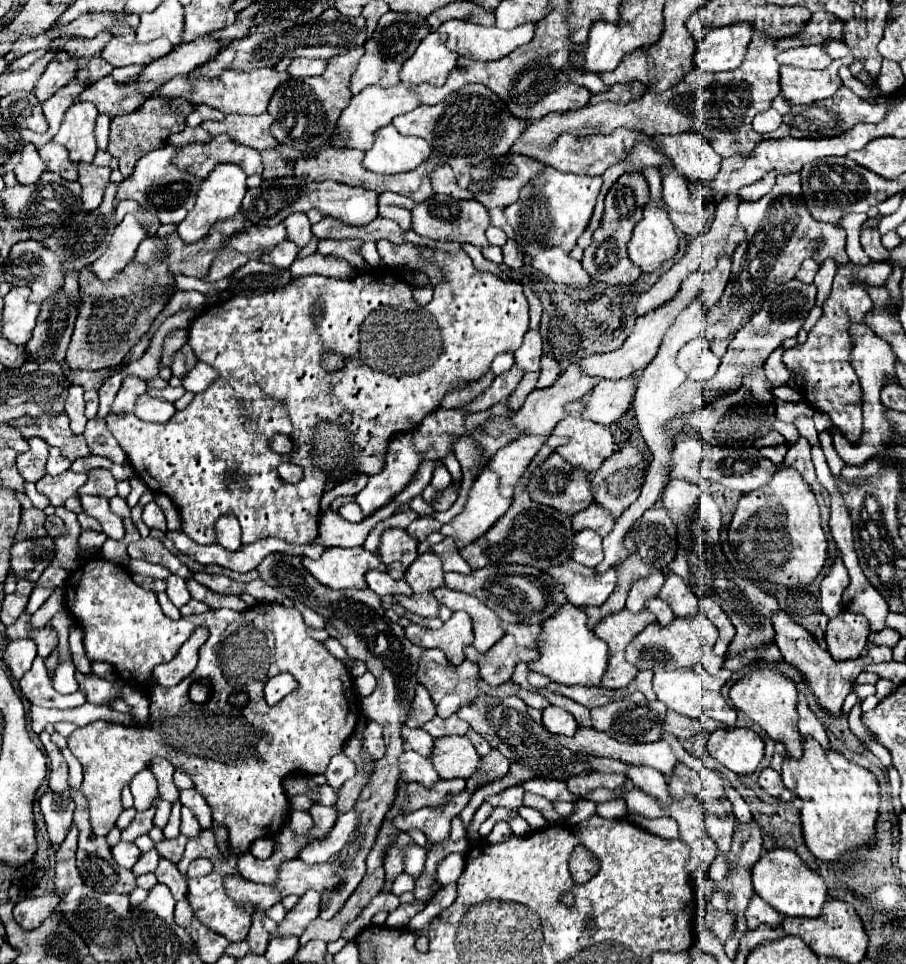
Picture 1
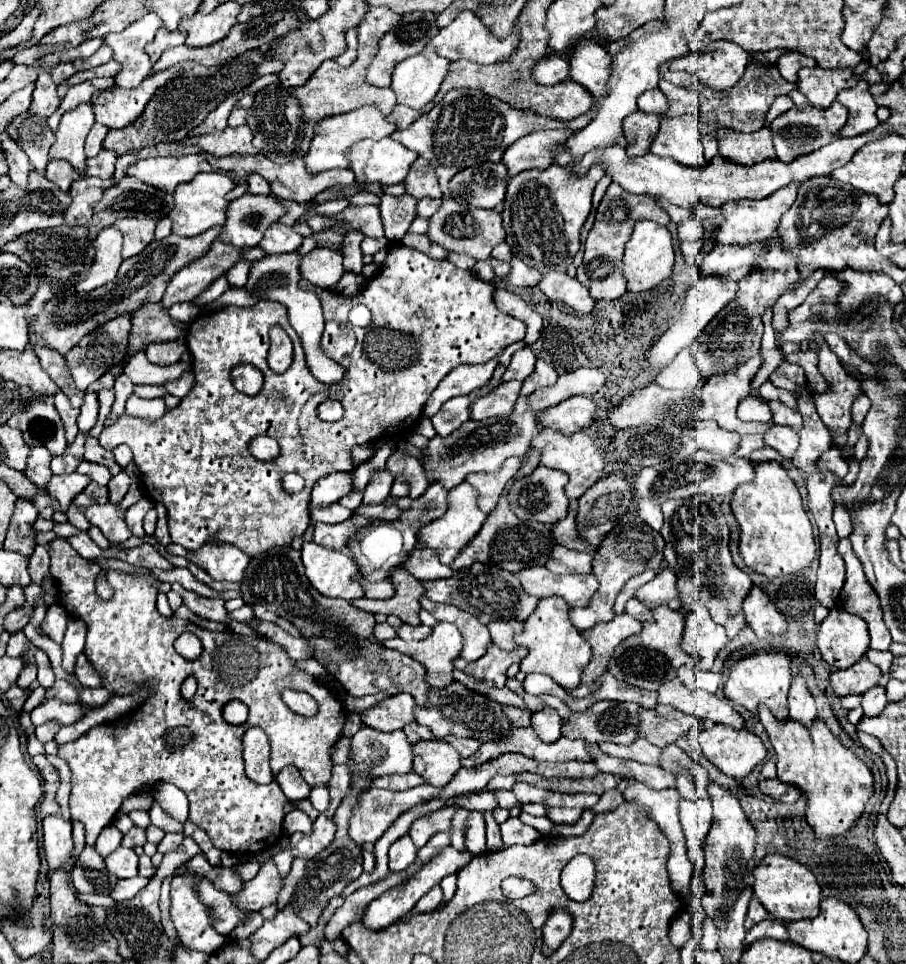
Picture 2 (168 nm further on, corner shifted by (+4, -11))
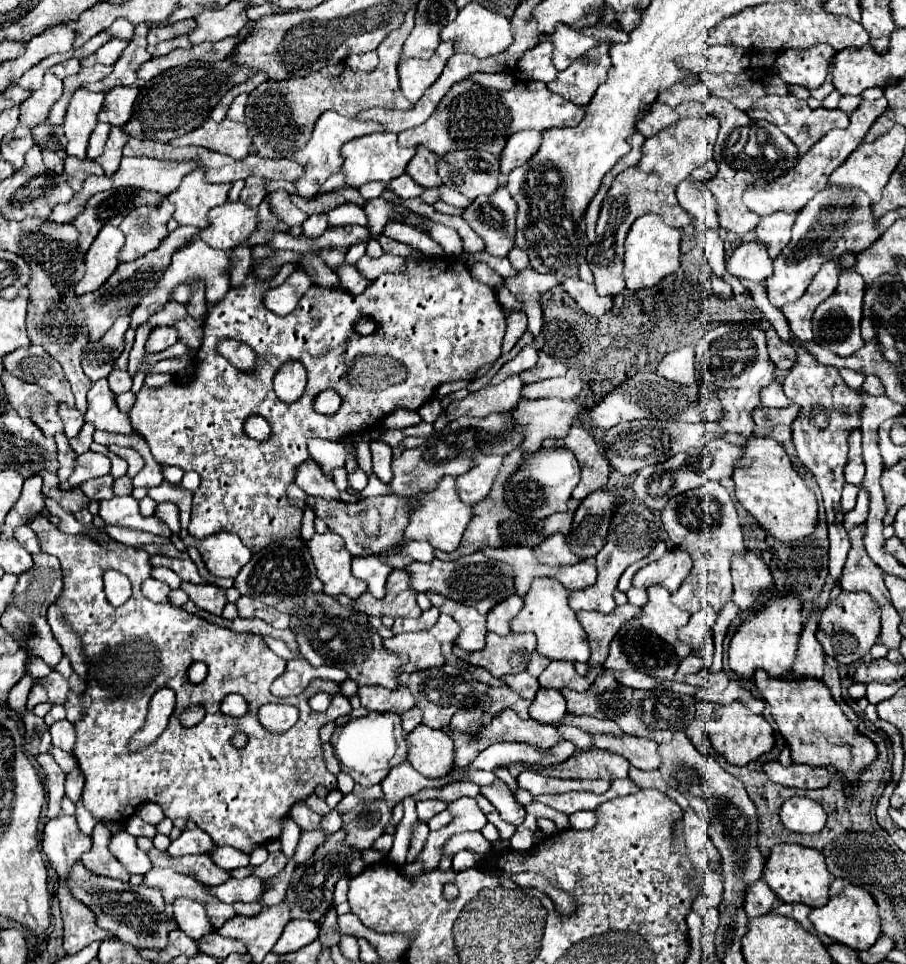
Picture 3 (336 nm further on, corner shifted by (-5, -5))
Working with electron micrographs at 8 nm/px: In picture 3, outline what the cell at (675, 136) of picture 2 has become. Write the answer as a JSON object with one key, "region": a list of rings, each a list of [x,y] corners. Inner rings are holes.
{"region":[[[655,102],[655,106],[651,106],[651,110],[647,114],[643,114],[643,118],[639,118],[637,130],[643,136],[649,138],[649,136],[655,136],[661,130],[667,130],[669,126],[677,124],[679,120],[681,120],[679,114],[671,106],[661,104],[661,102]]]}

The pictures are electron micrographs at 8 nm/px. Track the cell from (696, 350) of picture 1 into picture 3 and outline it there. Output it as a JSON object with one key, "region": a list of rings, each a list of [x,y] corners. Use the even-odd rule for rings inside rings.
{"region":[[[691,346],[679,348],[675,352],[669,352],[657,366],[657,374],[679,384],[695,384],[697,372],[695,372],[695,352]]]}

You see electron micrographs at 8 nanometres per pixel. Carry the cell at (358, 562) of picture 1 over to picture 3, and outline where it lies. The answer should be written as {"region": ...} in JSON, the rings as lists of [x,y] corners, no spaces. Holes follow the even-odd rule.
{"region":[[[335,532],[315,534],[307,542],[313,564],[317,568],[319,580],[325,584],[325,594],[339,596],[345,594],[349,598],[359,598],[363,592],[367,592],[367,582],[353,578],[351,574],[351,560],[353,556],[347,552],[343,538]]]}

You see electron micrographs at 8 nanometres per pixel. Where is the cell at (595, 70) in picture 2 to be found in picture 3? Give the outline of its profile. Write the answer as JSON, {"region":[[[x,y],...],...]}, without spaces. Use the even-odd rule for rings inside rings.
{"region":[[[559,26],[553,36],[547,36],[549,42],[555,44],[555,68],[565,70],[579,58],[589,58],[589,52],[601,44],[601,40],[593,36],[585,36],[579,28]]]}

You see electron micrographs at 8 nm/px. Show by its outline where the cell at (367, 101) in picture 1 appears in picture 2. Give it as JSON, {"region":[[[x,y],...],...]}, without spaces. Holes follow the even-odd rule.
{"region":[[[364,106],[346,114],[338,114],[338,116],[328,116],[326,120],[318,122],[318,128],[314,130],[314,140],[310,144],[310,150],[306,152],[306,156],[302,158],[308,172],[318,174],[322,170],[332,170],[332,168],[346,168],[350,162],[344,156],[344,152],[356,144],[358,140],[364,138],[372,138],[372,140],[382,140],[386,136],[390,136],[396,130],[394,124],[384,120],[384,114],[376,108],[376,106]]]}

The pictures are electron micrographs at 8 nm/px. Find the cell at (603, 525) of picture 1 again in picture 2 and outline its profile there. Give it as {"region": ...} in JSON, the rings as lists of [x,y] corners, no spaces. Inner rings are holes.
{"region":[[[572,500],[570,506],[568,506],[568,516],[560,522],[556,522],[552,526],[554,530],[554,540],[570,550],[582,550],[582,552],[594,552],[594,548],[590,548],[580,536],[578,536],[578,530],[576,530],[576,502]]]}

